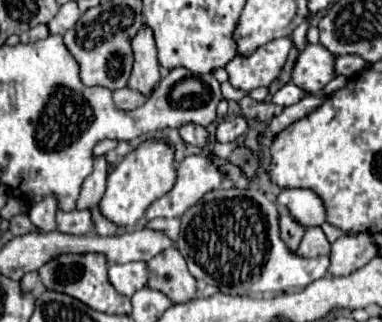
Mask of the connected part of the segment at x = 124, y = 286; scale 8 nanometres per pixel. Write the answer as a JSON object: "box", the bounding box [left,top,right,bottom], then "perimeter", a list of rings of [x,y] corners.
{"box":[108,261,148,297],"perimeter":[[[144,261],[108,265],[108,281],[120,295],[132,297],[138,289],[146,285],[146,279],[148,279],[148,267]]]}

